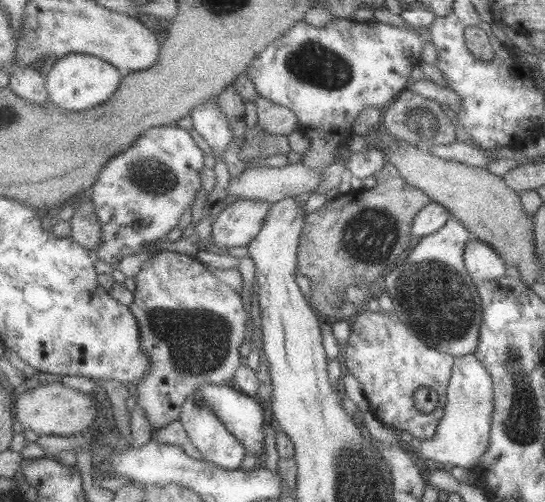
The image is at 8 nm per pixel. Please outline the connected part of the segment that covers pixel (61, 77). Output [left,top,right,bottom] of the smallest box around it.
[48,53,125,112]

